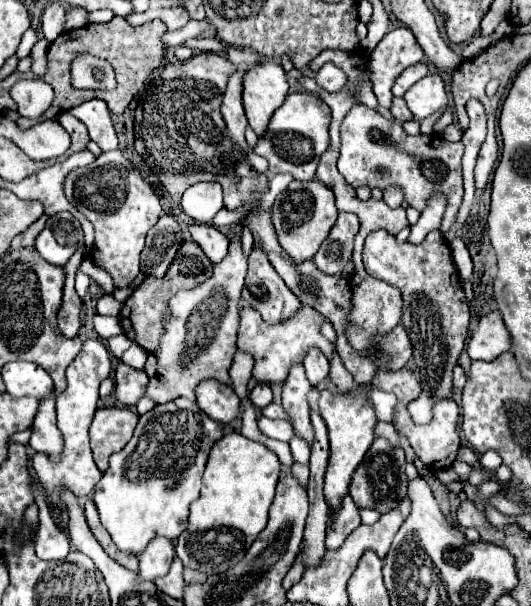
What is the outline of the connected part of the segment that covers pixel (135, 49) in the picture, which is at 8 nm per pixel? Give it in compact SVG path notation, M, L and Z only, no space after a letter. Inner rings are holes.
M114 16L110 22L106 24L90 24L84 28L76 28L76 30L68 30L62 36L58 36L46 52L48 58L48 72L42 76L44 82L48 82L54 88L54 102L52 106L38 118L32 120L30 118L20 117L17 125L20 129L32 128L36 122L42 120L50 120L54 116L58 116L64 110L74 108L76 104L82 104L90 98L100 98L108 104L112 114L122 114L124 108L128 106L128 102L142 90L142 84L146 82L146 78L162 66L162 58L164 58L164 44L160 40L160 36L166 32L166 26L162 20L152 20L146 22L142 26L130 26L122 16ZM80 54L92 54L98 58L104 58L112 64L114 72L116 72L116 88L114 90L78 90L72 86L70 82L70 64L76 56Z

